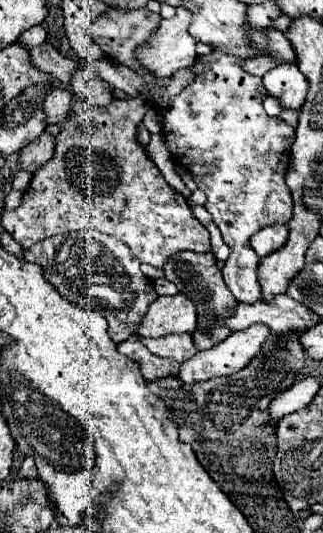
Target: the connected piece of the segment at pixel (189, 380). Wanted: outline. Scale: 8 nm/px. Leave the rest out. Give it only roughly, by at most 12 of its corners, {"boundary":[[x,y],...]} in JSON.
{"boundary":[[264,324],[232,332],[182,362],[186,384],[232,376],[260,350]]}

